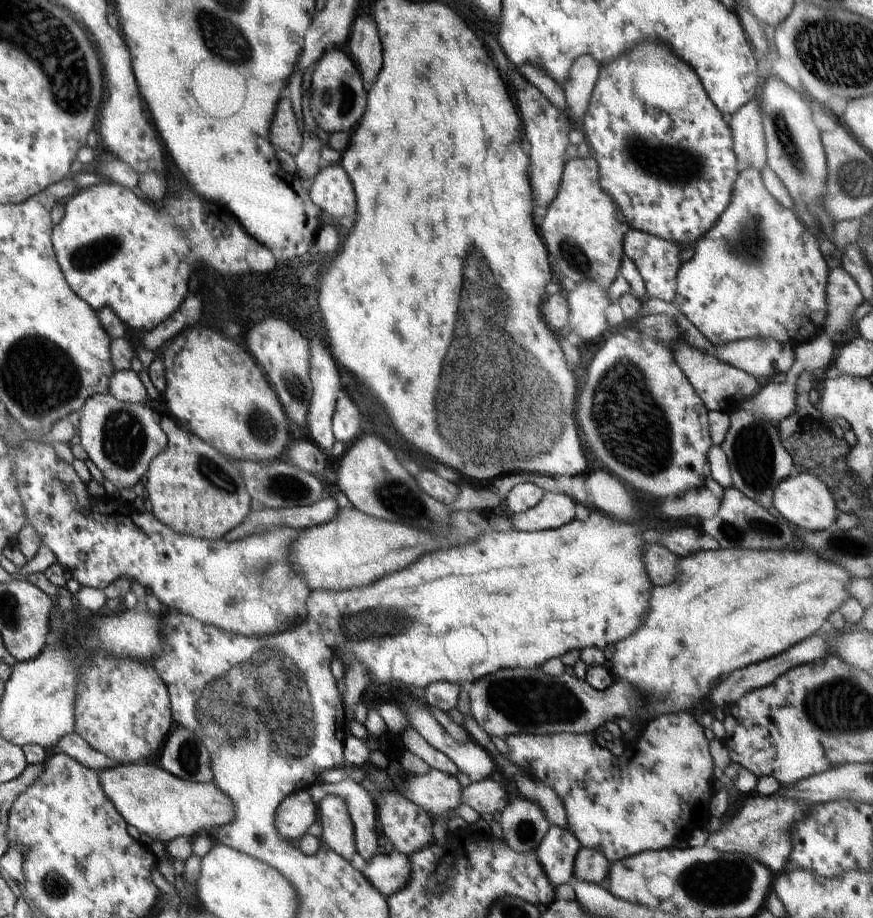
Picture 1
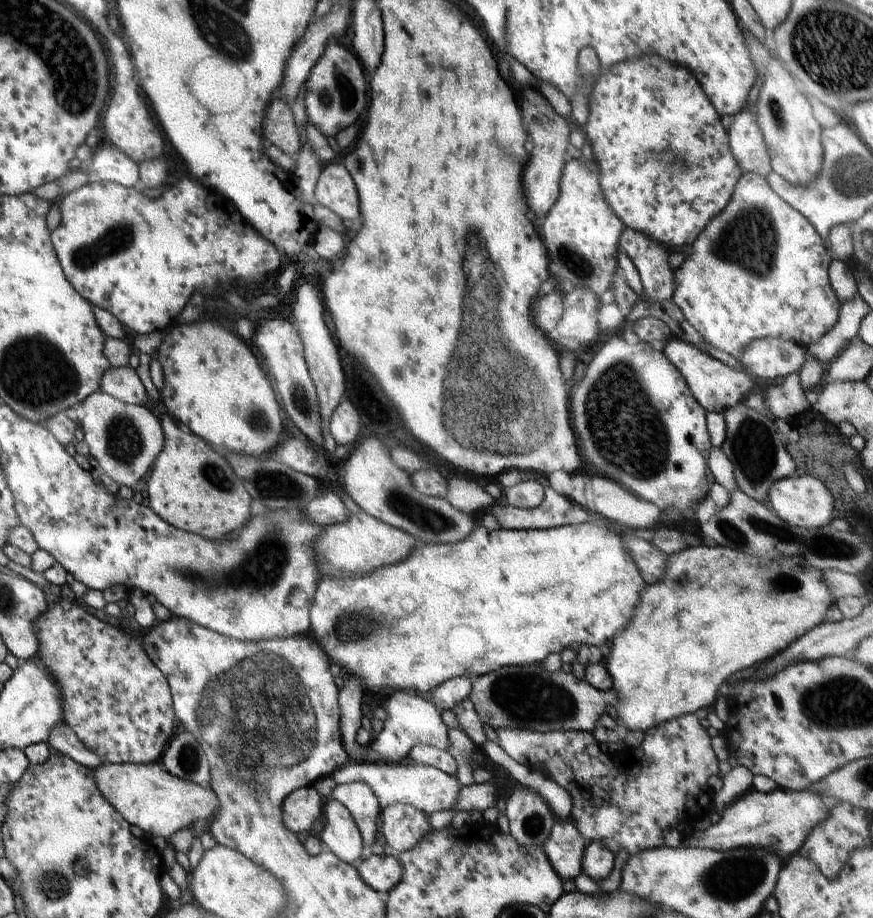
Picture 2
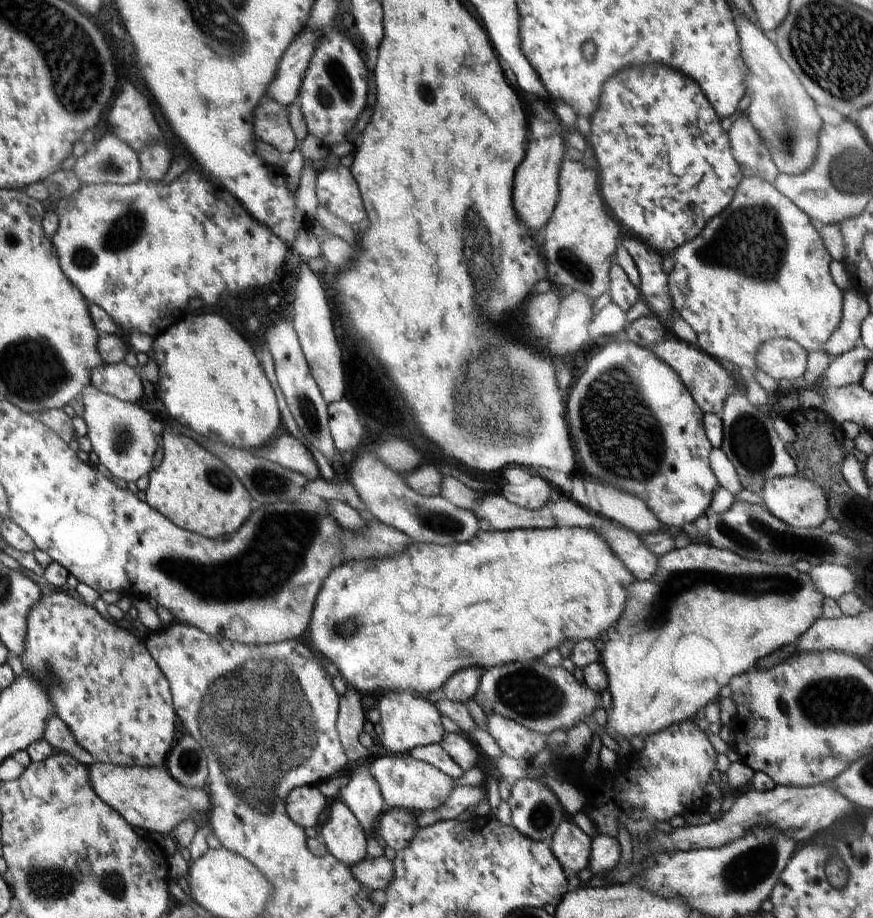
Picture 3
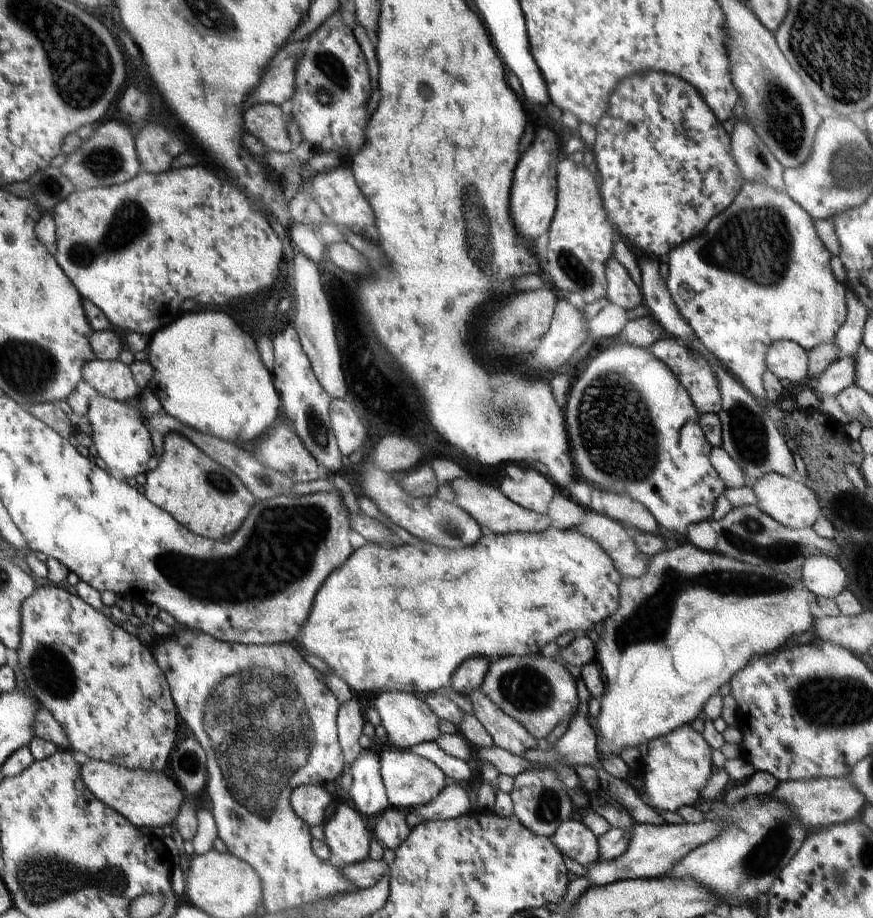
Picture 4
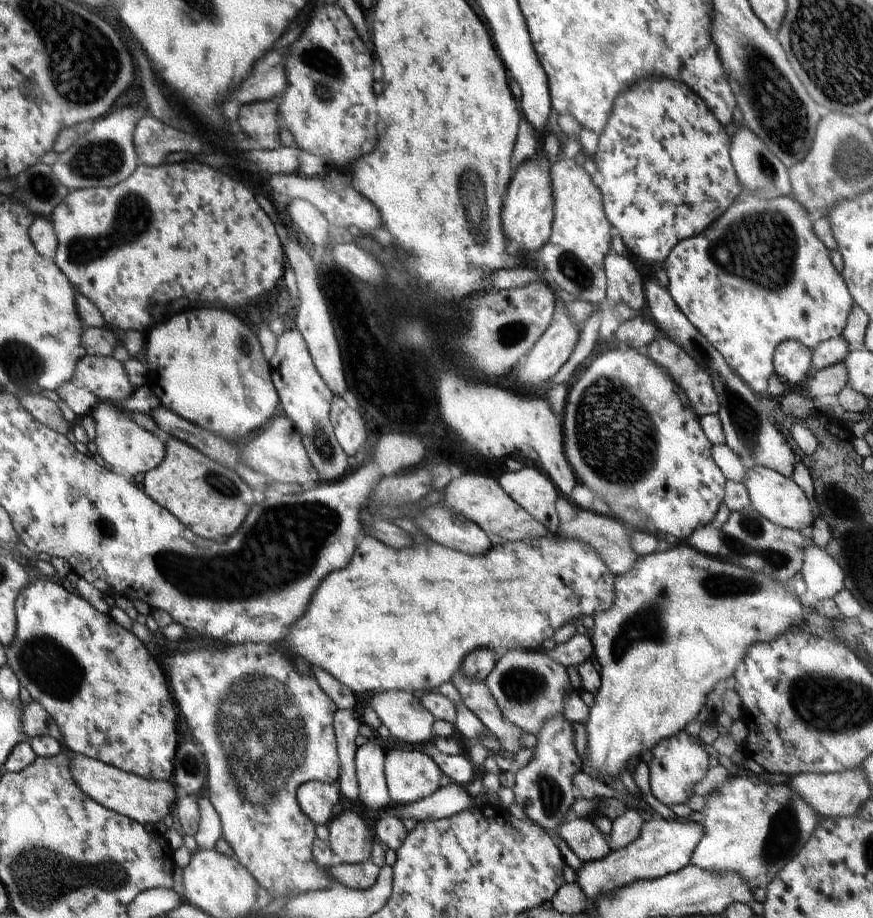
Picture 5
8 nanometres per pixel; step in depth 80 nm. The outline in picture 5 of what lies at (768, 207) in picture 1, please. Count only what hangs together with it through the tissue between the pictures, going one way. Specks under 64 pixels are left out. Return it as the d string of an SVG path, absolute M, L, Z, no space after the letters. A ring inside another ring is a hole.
M743 188L735 198L734 204L731 204L712 225L703 230L702 234L681 240L669 252L664 261L664 269L669 278L667 291L684 316L687 316L687 319L700 331L700 334L722 355L722 358L725 358L726 364L752 389L752 392L759 397L767 397L768 377L775 372L772 364L773 352L781 342L794 339L800 341L807 349L814 350L822 341L840 337L846 326L854 302L842 275L832 266L832 261L828 256L829 251L829 248L813 231L813 215L797 200L791 196L765 199L758 193Z

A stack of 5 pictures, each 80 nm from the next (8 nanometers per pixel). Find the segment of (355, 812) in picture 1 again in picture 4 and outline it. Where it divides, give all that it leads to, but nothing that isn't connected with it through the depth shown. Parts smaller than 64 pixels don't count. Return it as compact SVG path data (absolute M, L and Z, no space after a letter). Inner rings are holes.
M362 749L349 769L353 779L348 793L360 816L374 816L391 806L379 771L378 753Z

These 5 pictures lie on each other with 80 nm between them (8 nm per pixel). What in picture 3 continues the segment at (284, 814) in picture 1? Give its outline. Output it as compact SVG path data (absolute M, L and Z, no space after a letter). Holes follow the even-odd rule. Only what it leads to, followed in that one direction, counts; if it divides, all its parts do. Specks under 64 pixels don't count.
M301 785L286 797L286 814L304 830L318 824L318 815L326 808L326 801L317 785Z

